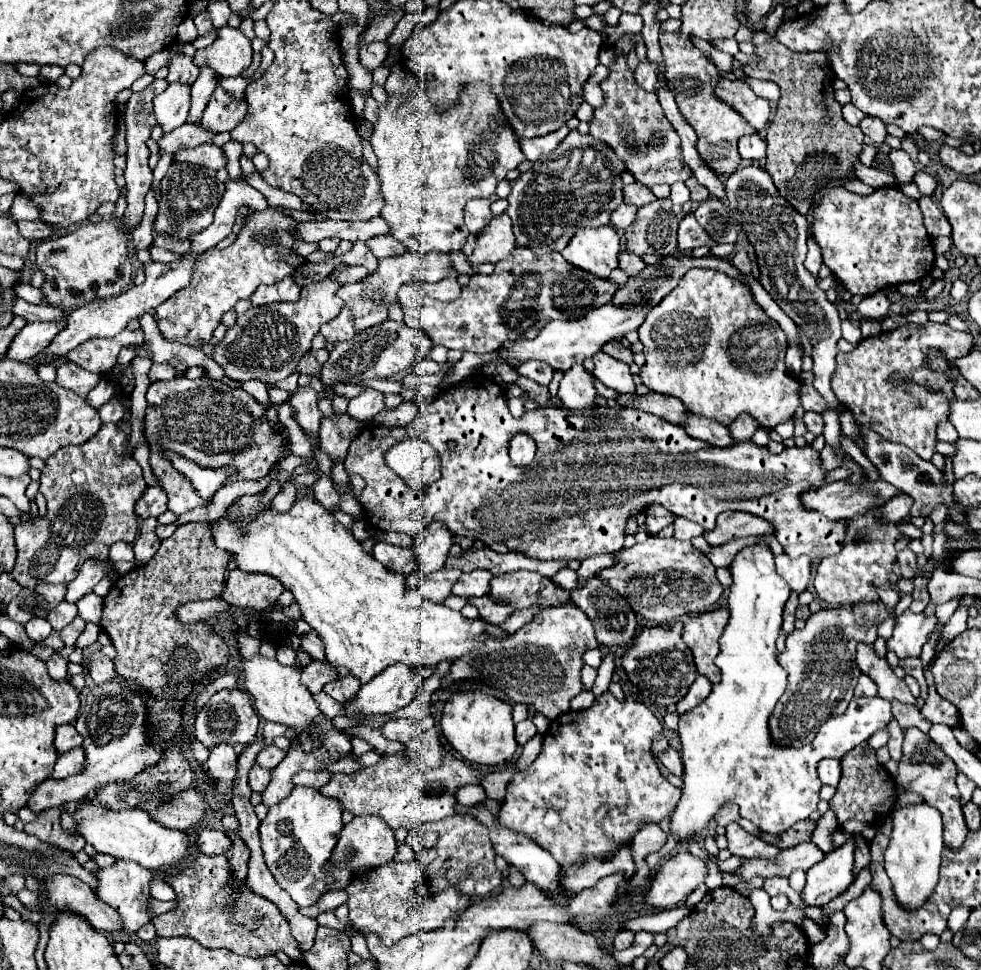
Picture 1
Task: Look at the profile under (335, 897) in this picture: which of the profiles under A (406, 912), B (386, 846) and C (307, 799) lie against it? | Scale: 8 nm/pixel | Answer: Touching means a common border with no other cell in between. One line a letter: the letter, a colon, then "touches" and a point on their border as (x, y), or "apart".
A: touches (345, 895)
B: apart
C: touches (320, 896)

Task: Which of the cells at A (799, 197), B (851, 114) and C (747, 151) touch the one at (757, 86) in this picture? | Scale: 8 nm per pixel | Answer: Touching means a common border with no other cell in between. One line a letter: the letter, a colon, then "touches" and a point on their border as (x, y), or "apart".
A: touches (764, 80)
B: apart
C: apart

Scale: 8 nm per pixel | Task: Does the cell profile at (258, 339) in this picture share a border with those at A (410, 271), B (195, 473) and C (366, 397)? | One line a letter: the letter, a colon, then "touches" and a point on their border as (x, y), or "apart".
A: touches (340, 308)
B: apart
C: apart

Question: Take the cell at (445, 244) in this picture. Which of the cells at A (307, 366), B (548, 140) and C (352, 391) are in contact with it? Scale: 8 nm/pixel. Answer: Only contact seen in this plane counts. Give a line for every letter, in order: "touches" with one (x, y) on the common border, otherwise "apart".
A: apart
B: touches (521, 149)
C: apart

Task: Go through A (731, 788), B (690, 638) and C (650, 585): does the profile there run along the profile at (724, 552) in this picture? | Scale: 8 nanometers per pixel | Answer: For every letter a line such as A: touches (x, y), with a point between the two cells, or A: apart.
A: touches (740, 550)
B: apart
C: touches (704, 553)

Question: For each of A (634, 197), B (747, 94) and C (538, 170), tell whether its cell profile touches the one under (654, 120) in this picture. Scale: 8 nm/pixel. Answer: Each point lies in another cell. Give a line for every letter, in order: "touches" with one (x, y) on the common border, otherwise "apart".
A: touches (643, 184)
B: apart
C: touches (610, 147)

